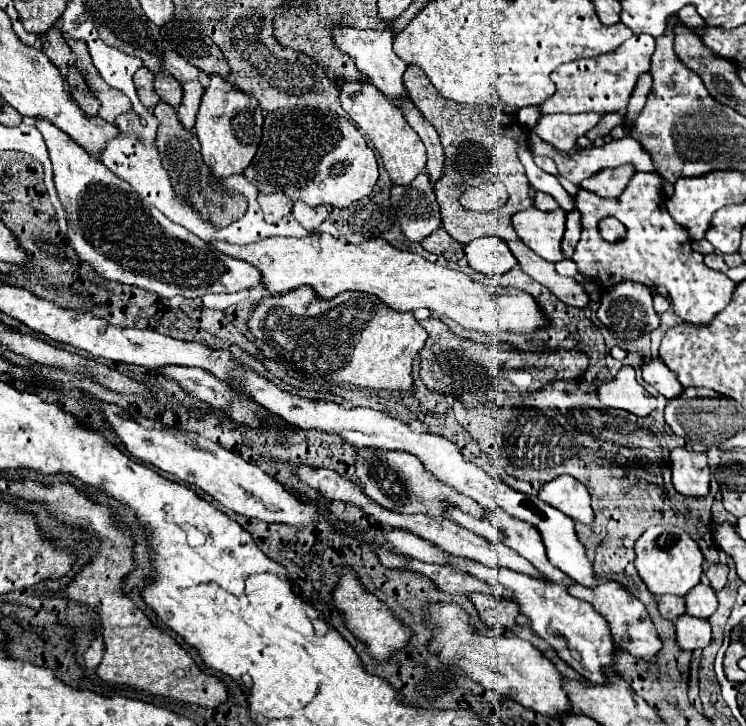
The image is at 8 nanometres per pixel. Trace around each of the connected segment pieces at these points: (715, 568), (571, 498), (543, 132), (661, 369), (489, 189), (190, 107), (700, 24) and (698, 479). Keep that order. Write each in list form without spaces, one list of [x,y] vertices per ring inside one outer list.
[[[713,564],[713,566],[709,566],[709,568],[705,570],[705,576],[709,578],[711,588],[713,588],[715,592],[719,592],[719,590],[725,586],[725,582],[727,582],[727,572],[729,572],[729,568],[727,568],[725,564]]]
[[[559,476],[553,482],[547,482],[541,488],[539,498],[581,524],[593,524],[595,516],[591,496],[587,488],[573,476]]]
[[[549,114],[545,116],[533,132],[545,142],[557,146],[559,150],[573,150],[575,138],[587,134],[605,114]]]
[[[661,360],[641,362],[641,370],[643,370],[643,380],[647,384],[651,384],[665,398],[671,400],[671,398],[677,398],[683,392],[683,388],[677,382],[675,374]]]
[[[485,184],[465,190],[465,194],[461,194],[461,204],[469,210],[499,210],[505,206],[507,198],[503,184]]]
[[[183,82],[181,86],[183,86],[183,100],[181,100],[181,106],[177,108],[177,114],[179,114],[179,120],[183,122],[183,126],[187,126],[191,130],[195,124],[195,114],[197,114],[205,88],[201,82]]]
[[[685,6],[677,16],[679,16],[679,20],[681,20],[689,30],[701,30],[701,28],[705,28],[705,22],[703,22],[703,18],[697,16],[695,6]]]
[[[675,448],[671,452],[673,486],[683,496],[707,496],[709,494],[709,464],[705,454]]]

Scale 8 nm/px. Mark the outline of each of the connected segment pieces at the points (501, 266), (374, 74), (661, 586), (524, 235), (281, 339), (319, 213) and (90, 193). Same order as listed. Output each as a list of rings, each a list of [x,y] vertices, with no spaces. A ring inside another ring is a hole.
[[[483,236],[469,242],[465,246],[465,258],[475,272],[489,276],[501,276],[517,264],[509,246],[499,236]]]
[[[335,26],[333,28],[333,38],[335,38],[335,44],[341,52],[349,54],[357,68],[361,72],[365,72],[369,76],[369,80],[377,86],[377,90],[381,90],[387,98],[393,98],[393,100],[409,100],[407,96],[407,90],[403,90],[403,72],[407,68],[407,62],[403,62],[395,52],[393,52],[393,32],[391,30],[351,30],[347,26]]]
[[[673,526],[647,528],[641,534],[641,538],[635,542],[635,554],[637,554],[635,566],[643,582],[655,596],[663,596],[663,594],[685,596],[701,580],[703,554],[699,550],[699,544],[691,538],[691,534],[687,534],[681,528],[673,528]]]
[[[529,208],[513,216],[513,226],[521,240],[541,258],[549,262],[563,260],[561,254],[561,238],[565,232],[563,208],[551,212]]]
[[[307,286],[281,296],[263,298],[251,314],[249,330],[255,338],[269,344],[281,360],[291,364],[293,370],[309,378],[329,384],[353,384],[371,390],[411,390],[411,364],[427,340],[425,328],[413,318],[411,312],[395,312],[379,298],[363,292],[343,292],[331,300],[323,300],[317,298],[317,294]]]
[[[295,202],[293,204],[293,218],[297,218],[297,222],[301,222],[301,226],[309,232],[317,230],[319,224],[325,222],[329,214],[329,208],[327,206],[317,206],[317,208],[311,208],[307,206],[305,202]]]
[[[37,120],[37,130],[43,134],[51,162],[53,162],[53,174],[55,174],[55,188],[59,194],[59,200],[67,212],[69,222],[69,244],[77,252],[77,256],[87,262],[101,278],[137,286],[141,290],[149,290],[161,298],[199,298],[207,292],[239,292],[243,288],[261,286],[261,274],[257,274],[255,266],[249,266],[247,262],[241,262],[237,258],[231,258],[211,244],[203,242],[189,230],[185,230],[179,224],[173,224],[163,212],[159,212],[155,206],[147,206],[141,202],[139,194],[121,178],[117,178],[109,168],[105,168],[99,160],[95,160],[91,154],[87,154],[73,138],[69,138],[65,132],[61,132],[57,126]]]

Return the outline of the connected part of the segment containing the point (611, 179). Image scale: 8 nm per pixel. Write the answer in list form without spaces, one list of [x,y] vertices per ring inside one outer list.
[[[623,164],[617,168],[605,168],[599,174],[591,176],[589,180],[583,180],[581,186],[601,198],[615,198],[617,194],[621,194],[625,190],[625,186],[633,174],[635,174],[635,170],[631,164]]]

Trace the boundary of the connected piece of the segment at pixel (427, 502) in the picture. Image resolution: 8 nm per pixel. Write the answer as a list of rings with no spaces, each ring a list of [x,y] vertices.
[[[359,448],[357,450],[357,476],[365,488],[365,494],[373,498],[377,504],[391,512],[401,514],[427,514],[429,518],[441,522],[445,520],[447,506],[455,506],[473,518],[485,518],[483,506],[473,502],[471,498],[463,498],[457,490],[441,484],[435,476],[431,476],[421,462],[413,454],[397,452],[397,450],[375,450],[375,448]]]

